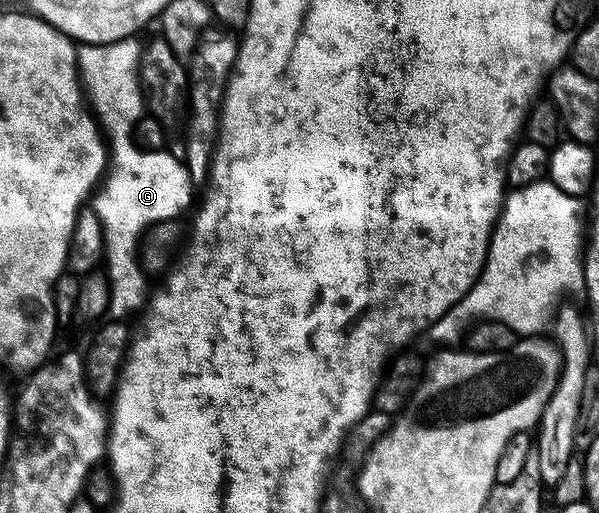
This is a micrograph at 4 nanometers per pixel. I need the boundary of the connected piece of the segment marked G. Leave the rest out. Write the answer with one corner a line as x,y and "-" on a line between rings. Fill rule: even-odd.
131,37
110,44
81,45
76,52
80,84
110,155
110,165
98,189
91,195
90,209
98,216
104,233
103,261
106,266
108,262
107,317
112,320
127,319
131,310
139,311
145,303
146,270
138,257
138,247
152,227
180,218
179,214
192,202
194,189
188,168
179,157
146,156
136,144
136,126
146,114
144,91
140,88
142,46
136,41

